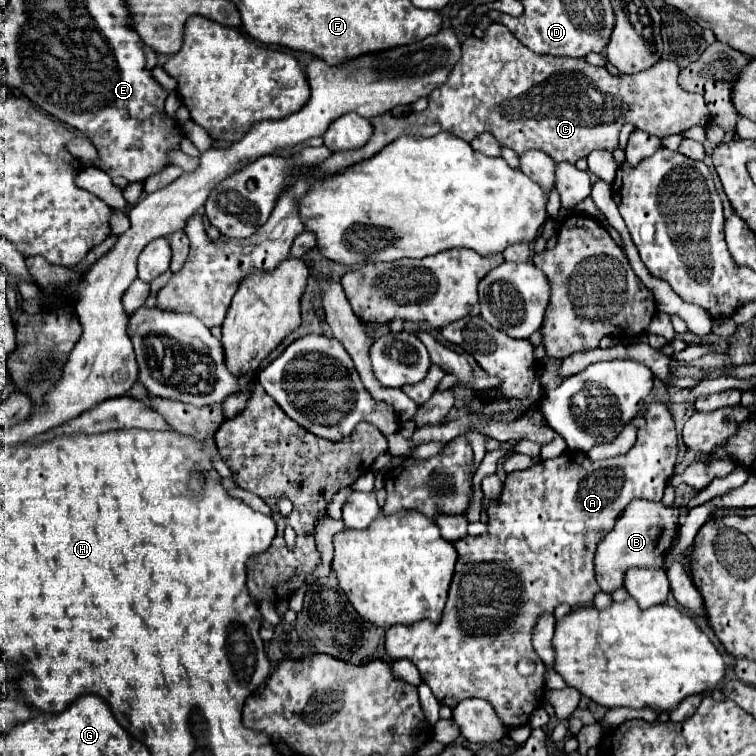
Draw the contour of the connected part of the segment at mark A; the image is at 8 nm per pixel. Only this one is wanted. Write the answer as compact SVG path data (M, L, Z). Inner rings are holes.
M650 403L648 409L644 411L644 417L646 417L646 427L644 429L638 429L638 439L636 439L636 445L624 455L624 457L614 457L614 459L606 459L606 461L588 461L588 457L584 453L578 453L578 451L566 451L562 453L560 457L556 459L550 459L550 461L540 461L528 469L522 469L522 471L514 471L514 473L508 473L506 475L506 481L504 481L504 491L502 495L498 497L498 501L494 505L488 507L488 533L486 535L478 535L478 537L464 537L460 541L454 543L456 551L458 551L458 561L456 561L456 569L454 569L454 577L452 577L452 585L448 589L448 601L446 601L446 607L442 611L442 619L438 625L432 625L430 621L420 621L420 623L414 623L414 625L392 625L386 629L386 655L392 659L392 661L400 661L400 659L408 659L412 661L420 675L422 675L422 681L432 689L434 697L442 703L442 705L448 705L450 709L454 709L464 697L480 697L480 699L486 699L498 719L504 723L506 729L516 729L516 727L524 727L528 725L530 721L530 715L540 707L542 699L544 699L544 663L538 659L534 647L532 647L532 633L534 633L534 627L536 627L536 621L542 613L552 613L558 605L570 605L572 609L578 609L578 607L588 607L592 605L596 593L600 591L598 583L596 583L596 575L594 575L594 551L596 551L596 545L600 543L600 539L614 527L618 515L626 509L626 505L634 499L650 499L650 501L660 501L662 495L664 495L664 489L666 489L666 483L668 479L672 477L674 473L674 463L676 463L676 453L678 453L678 441L676 441L676 431L674 431L674 419L672 419L672 413L668 411L668 407L664 403ZM520 659L530 659L536 663L536 671L534 675L530 677L522 677L518 675L516 671L516 663Z

